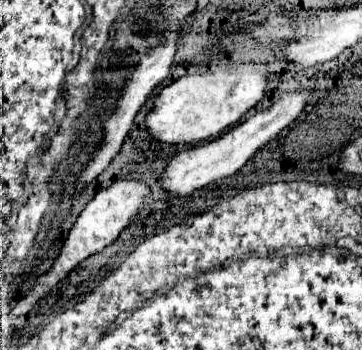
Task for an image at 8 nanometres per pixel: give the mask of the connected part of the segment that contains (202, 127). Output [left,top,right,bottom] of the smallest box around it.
[144,63,268,145]

